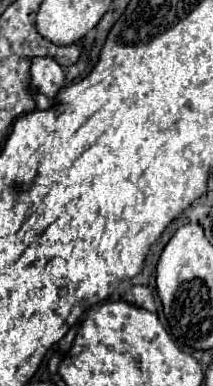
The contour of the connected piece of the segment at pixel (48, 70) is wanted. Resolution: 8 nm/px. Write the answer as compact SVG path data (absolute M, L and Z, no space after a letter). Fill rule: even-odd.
M33 58L31 62L31 80L41 94L57 104L57 94L65 88L67 80L63 68L51 58Z

